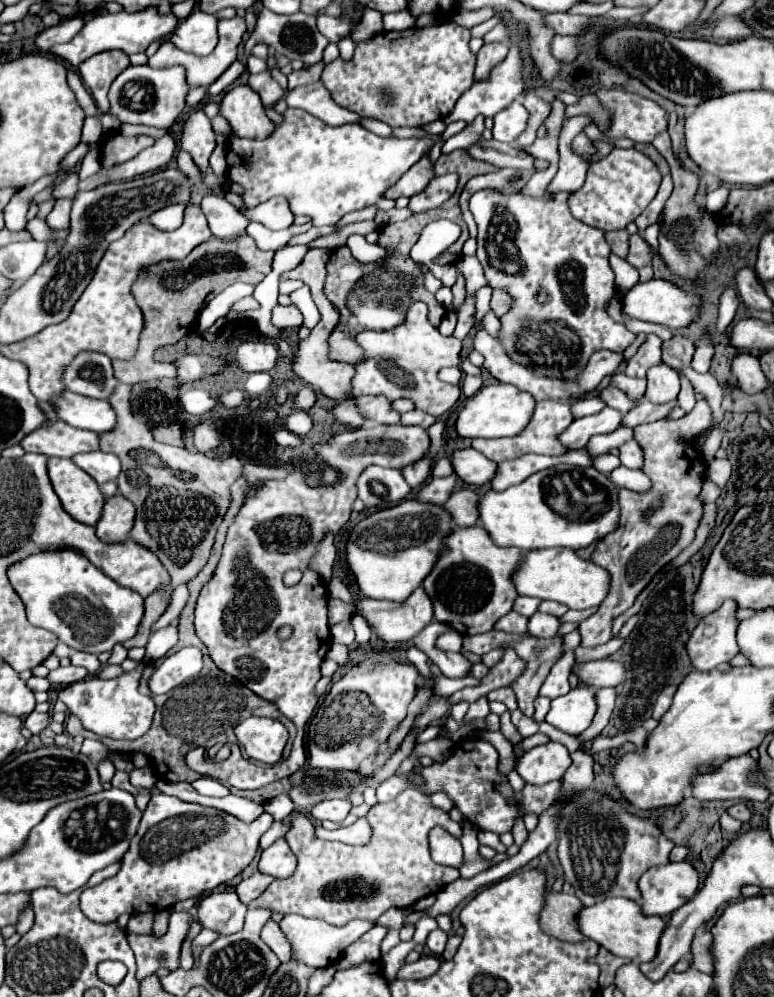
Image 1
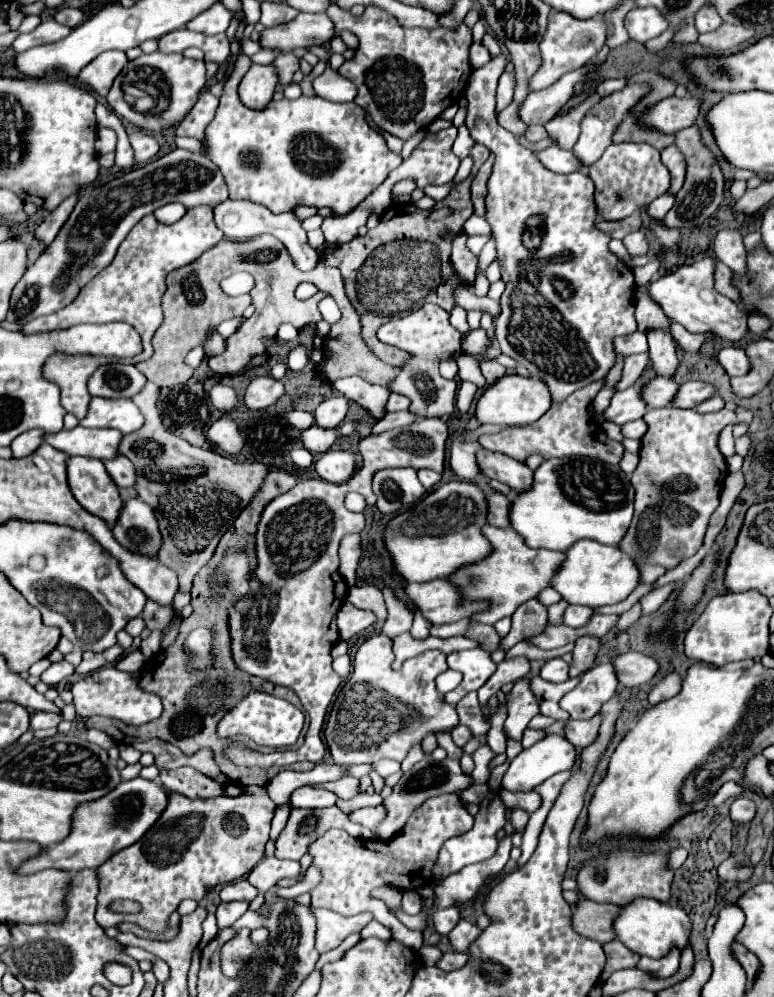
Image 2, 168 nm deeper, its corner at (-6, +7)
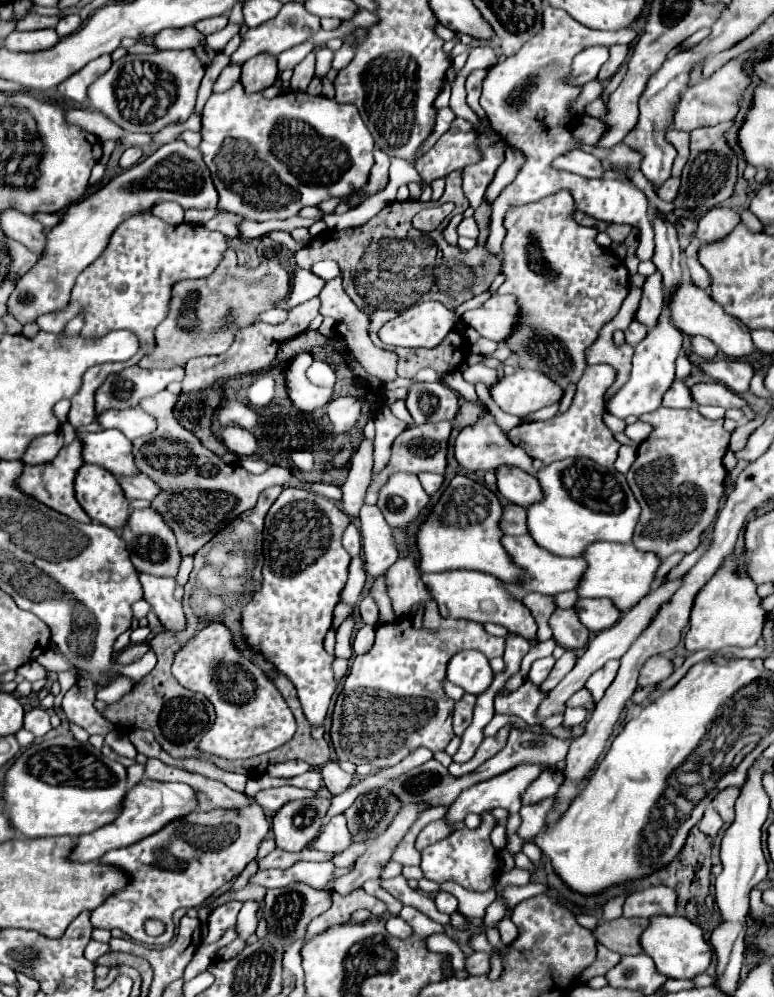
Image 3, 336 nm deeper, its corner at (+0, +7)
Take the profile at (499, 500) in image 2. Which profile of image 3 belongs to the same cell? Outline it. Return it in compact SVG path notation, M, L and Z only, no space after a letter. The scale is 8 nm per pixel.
M508 504L504 508L504 516L502 516L500 528L506 534L514 534L514 536L528 534L528 530L526 530L526 508L516 506L516 504Z

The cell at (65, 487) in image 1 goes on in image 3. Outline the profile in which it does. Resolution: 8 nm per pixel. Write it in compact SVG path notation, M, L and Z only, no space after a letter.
M84 464L78 470L74 488L80 506L92 520L112 526L114 530L126 526L126 518L130 516L128 500L118 478L106 468Z

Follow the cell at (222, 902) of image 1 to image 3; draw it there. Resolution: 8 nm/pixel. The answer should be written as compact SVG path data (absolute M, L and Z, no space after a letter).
M232 900L232 902L226 902L226 904L214 908L208 918L208 936L206 936L204 944L212 944L212 942L220 940L220 936L226 932L226 928L236 924L236 916L238 916L240 908L242 908L242 902L238 902L238 900Z

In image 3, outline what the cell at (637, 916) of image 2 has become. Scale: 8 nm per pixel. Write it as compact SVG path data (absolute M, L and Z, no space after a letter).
M656 916L650 920L650 926L642 932L640 944L644 952L654 960L656 970L666 978L682 978L692 980L694 976L706 972L712 962L712 946L706 944L704 934L698 924L690 922L682 916Z

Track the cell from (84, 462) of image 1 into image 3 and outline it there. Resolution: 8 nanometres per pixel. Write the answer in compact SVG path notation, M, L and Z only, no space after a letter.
M146 474L120 478L120 484L122 484L122 490L124 490L126 498L130 498L130 500L142 498L142 500L152 502L162 492L162 488L154 480L150 480Z

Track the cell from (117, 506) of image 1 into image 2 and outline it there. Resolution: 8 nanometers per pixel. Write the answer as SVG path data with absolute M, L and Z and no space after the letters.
M130 498L124 502L120 516L112 528L112 534L124 548L136 554L156 556L160 548L156 516L152 508L138 498Z

